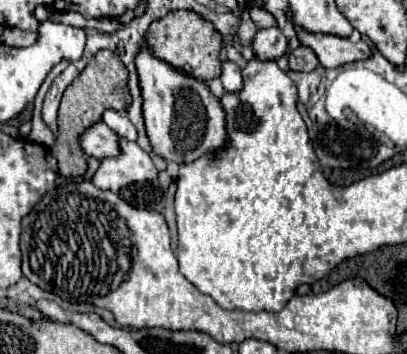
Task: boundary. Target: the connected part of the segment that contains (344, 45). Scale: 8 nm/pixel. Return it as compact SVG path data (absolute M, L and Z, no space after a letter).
M296 30L296 36L302 46L308 46L316 54L324 68L336 68L370 56L370 48L362 40L352 42L350 38L336 38L332 34L308 34L308 30Z

